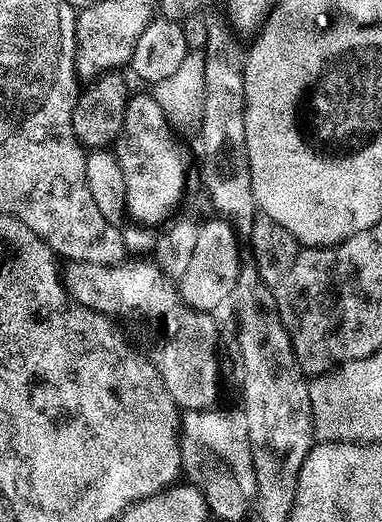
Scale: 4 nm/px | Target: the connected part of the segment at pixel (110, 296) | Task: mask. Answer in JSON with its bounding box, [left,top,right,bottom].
[64,259,218,410]

